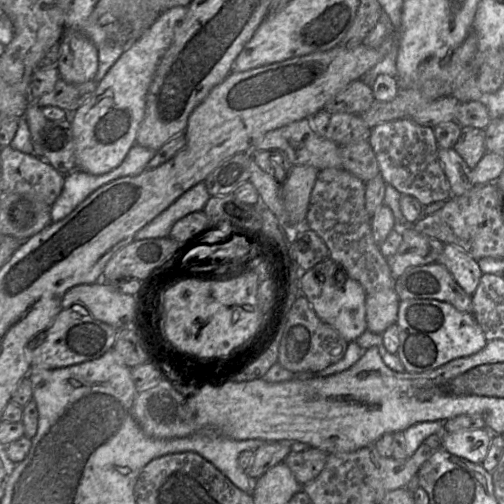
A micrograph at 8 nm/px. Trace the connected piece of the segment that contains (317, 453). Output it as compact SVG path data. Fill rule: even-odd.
M317 448L293 450L283 462L293 473L296 480L306 484L316 478L325 467L328 454Z

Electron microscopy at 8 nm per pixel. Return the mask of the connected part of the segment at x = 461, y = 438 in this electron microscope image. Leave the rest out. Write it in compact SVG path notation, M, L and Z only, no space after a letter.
M484 429L454 433L443 431L442 435L443 448L446 451L477 464L481 464L485 459L493 438L490 432Z

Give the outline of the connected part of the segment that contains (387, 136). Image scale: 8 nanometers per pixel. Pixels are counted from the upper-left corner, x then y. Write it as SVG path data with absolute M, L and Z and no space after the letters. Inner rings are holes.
M408 118L392 120L372 128L369 143L387 185L401 194L413 196L424 206L452 197L450 184L439 159L434 128L420 125Z

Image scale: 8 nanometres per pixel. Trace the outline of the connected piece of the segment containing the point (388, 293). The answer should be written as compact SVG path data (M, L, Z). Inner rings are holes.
M386 289L366 296L367 330L382 334L397 321L400 298L395 289Z

